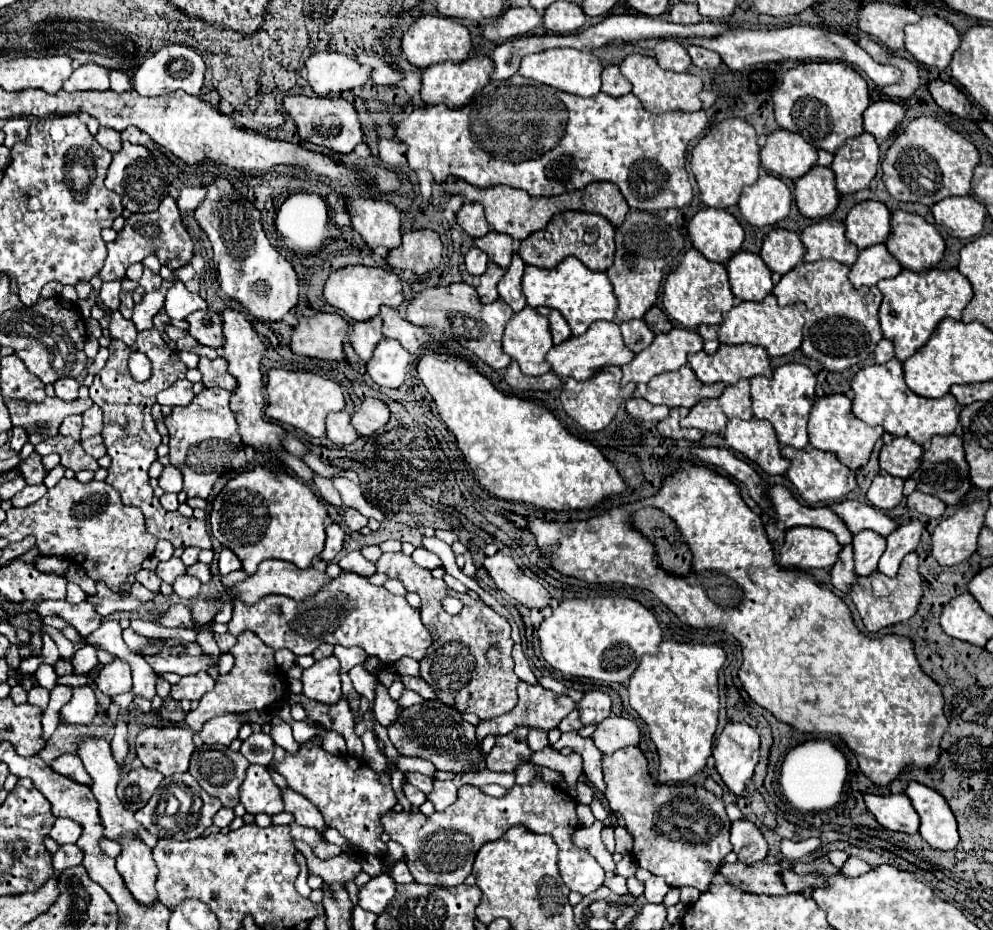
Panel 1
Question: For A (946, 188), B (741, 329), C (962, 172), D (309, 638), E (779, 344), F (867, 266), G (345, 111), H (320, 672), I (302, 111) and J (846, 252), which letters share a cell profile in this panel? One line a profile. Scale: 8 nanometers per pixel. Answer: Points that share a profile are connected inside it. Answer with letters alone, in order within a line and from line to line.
A C
B E
D
F
G I
H
J

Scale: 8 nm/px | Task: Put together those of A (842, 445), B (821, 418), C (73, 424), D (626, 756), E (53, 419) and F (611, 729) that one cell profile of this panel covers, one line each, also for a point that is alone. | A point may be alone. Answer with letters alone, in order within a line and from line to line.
A B
C
D
E
F

